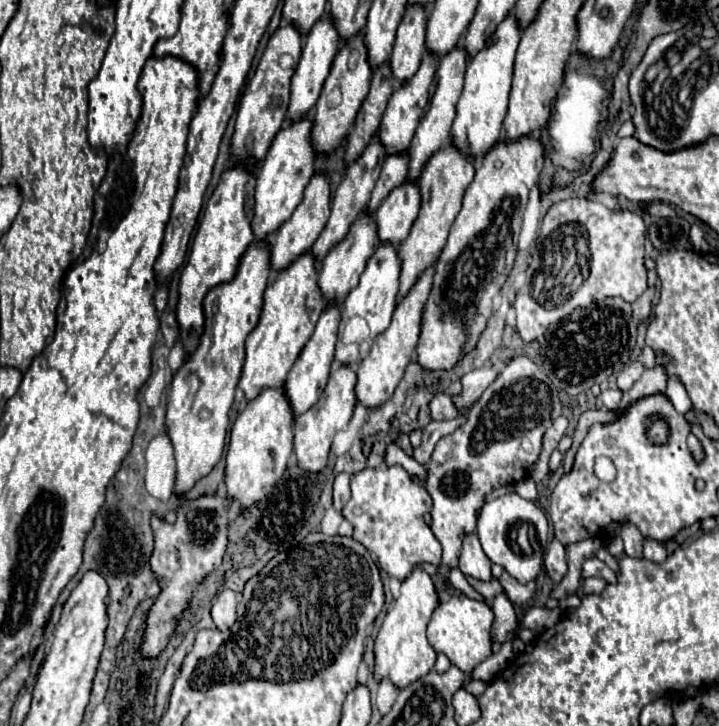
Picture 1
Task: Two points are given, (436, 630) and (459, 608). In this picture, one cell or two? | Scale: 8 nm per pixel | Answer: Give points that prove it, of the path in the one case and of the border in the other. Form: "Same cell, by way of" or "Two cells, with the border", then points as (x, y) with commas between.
Same cell, by way of (454, 621)

